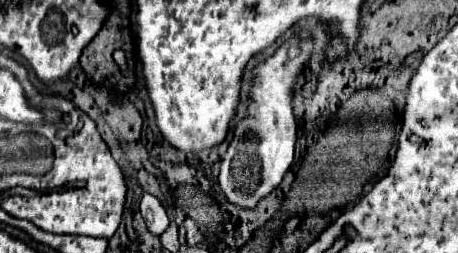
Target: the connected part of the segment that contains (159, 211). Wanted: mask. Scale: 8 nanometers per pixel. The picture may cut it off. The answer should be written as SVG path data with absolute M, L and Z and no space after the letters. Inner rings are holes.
M144 194L142 196L142 200L140 200L140 212L142 212L142 218L144 218L148 230L152 234L156 234L156 236L160 236L168 228L168 224L170 224L164 206L152 194Z

